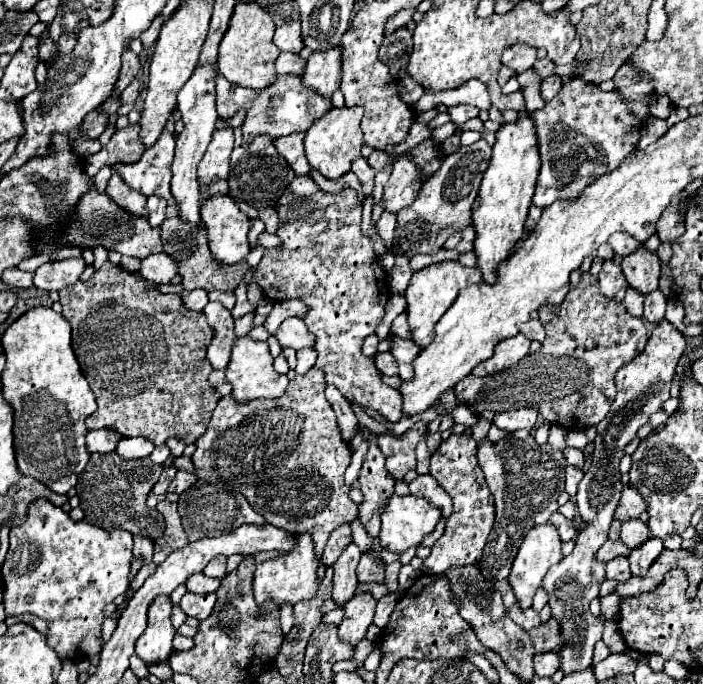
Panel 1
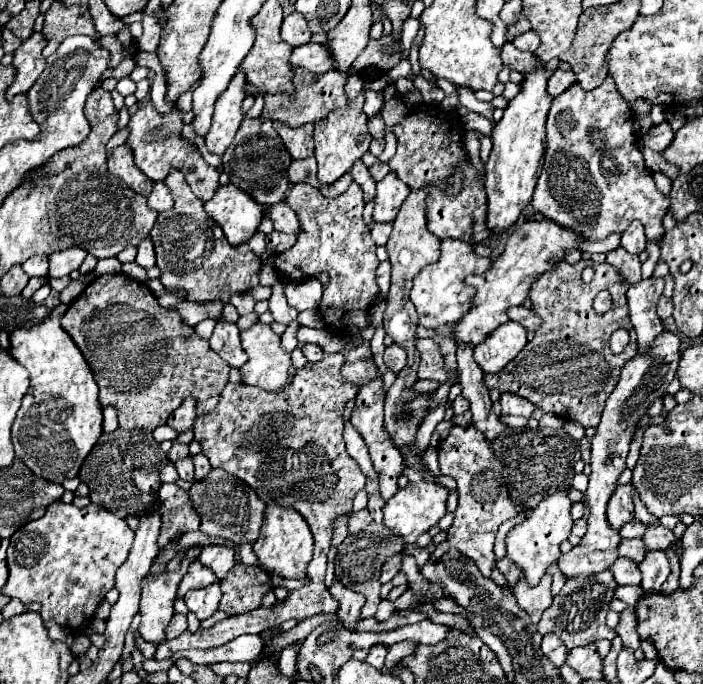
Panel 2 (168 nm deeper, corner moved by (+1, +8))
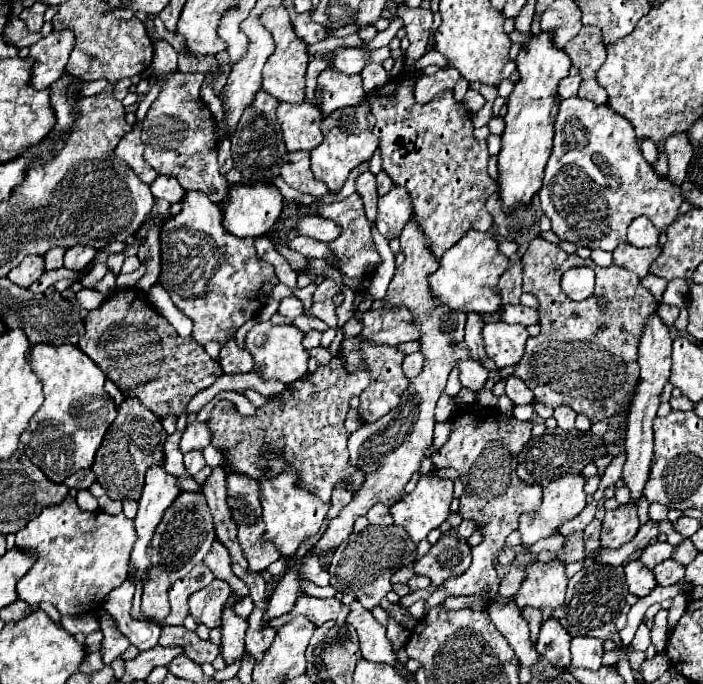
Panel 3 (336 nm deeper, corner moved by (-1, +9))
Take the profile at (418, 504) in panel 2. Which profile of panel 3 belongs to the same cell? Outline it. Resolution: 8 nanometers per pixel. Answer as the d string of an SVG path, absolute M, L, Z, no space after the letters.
M422 476L410 494L402 496L396 504L390 506L390 514L394 518L394 524L402 526L410 534L410 538L418 544L428 536L430 530L438 528L446 520L446 516L450 514L450 502L452 502L452 480Z

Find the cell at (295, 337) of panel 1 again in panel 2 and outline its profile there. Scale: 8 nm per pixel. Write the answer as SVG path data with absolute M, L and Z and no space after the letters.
M278 281L274 283L274 293L272 297L268 299L268 305L270 305L270 313L274 315L274 321L278 323L284 323L284 325L290 325L296 317L298 317L298 311L294 307L288 305L286 301L286 295L284 295L284 285Z

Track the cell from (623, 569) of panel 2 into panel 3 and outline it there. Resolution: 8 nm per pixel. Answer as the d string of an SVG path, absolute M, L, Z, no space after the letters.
M638 560L628 562L624 566L624 576L626 576L626 584L628 584L630 594L636 594L640 598L650 594L650 590L656 586L652 570L642 566L642 562L638 562Z

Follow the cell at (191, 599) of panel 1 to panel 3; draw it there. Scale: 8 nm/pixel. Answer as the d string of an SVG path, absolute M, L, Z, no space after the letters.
M222 580L210 582L206 588L194 592L188 600L190 614L198 624L206 624L208 628L216 628L222 622L222 610L226 598L230 598L230 586Z

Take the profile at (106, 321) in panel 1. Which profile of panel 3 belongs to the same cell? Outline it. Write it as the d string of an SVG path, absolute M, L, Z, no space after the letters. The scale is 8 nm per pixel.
M138 288L116 290L96 310L90 310L84 318L84 336L80 338L78 346L96 362L98 368L102 368L106 378L112 380L126 398L140 400L158 418L164 418L168 414L180 416L196 392L212 386L216 378L222 376L222 366L218 364L218 360L210 358L204 346L194 342L194 338L180 338L174 326L156 312L146 294Z

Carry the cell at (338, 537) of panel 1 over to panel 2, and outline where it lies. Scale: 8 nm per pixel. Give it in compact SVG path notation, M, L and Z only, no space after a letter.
M362 509L362 511L358 511L358 513L352 513L352 515L350 515L348 531L350 531L350 535L356 535L358 531L366 529L370 523L372 523L372 515L368 513L368 509Z

